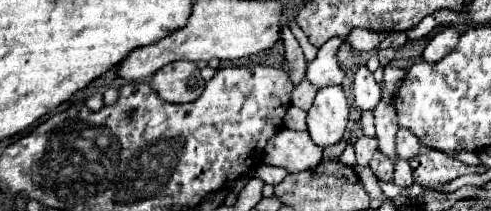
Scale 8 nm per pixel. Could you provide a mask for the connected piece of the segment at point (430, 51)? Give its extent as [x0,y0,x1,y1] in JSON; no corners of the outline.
[422,27,460,63]

